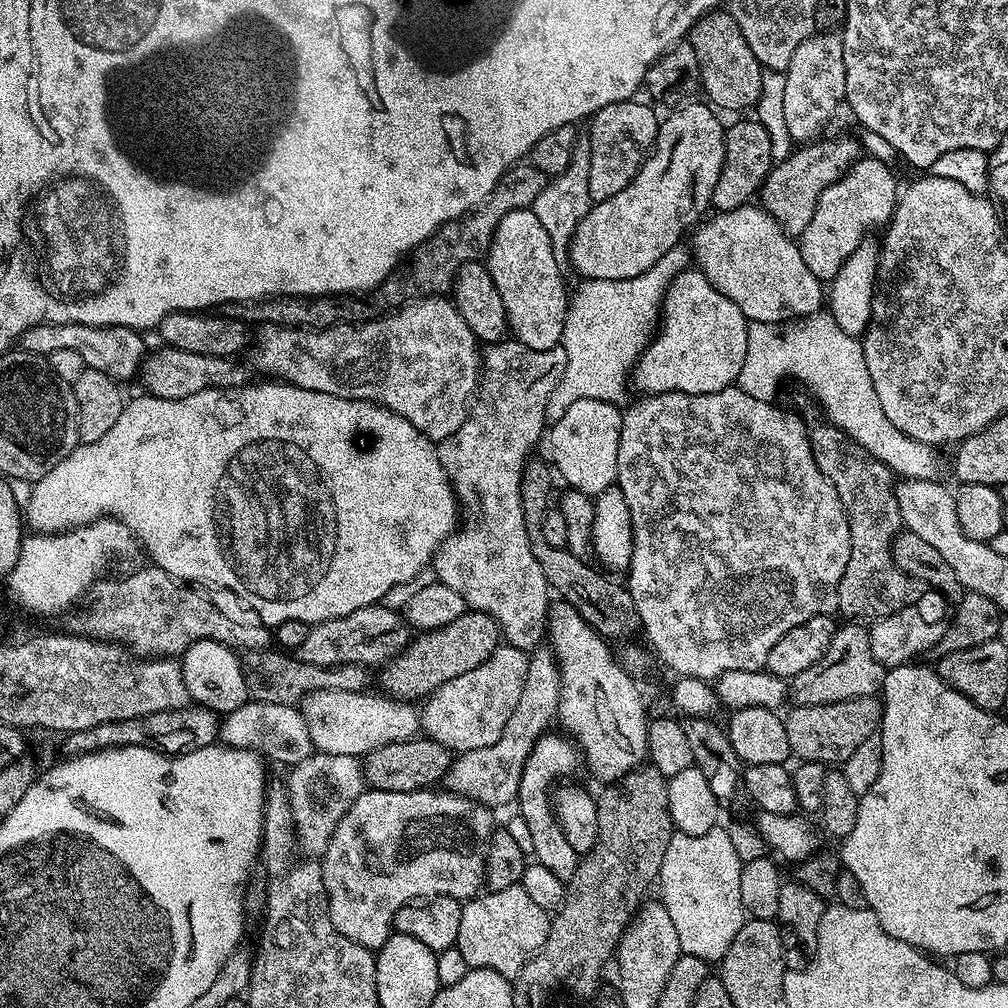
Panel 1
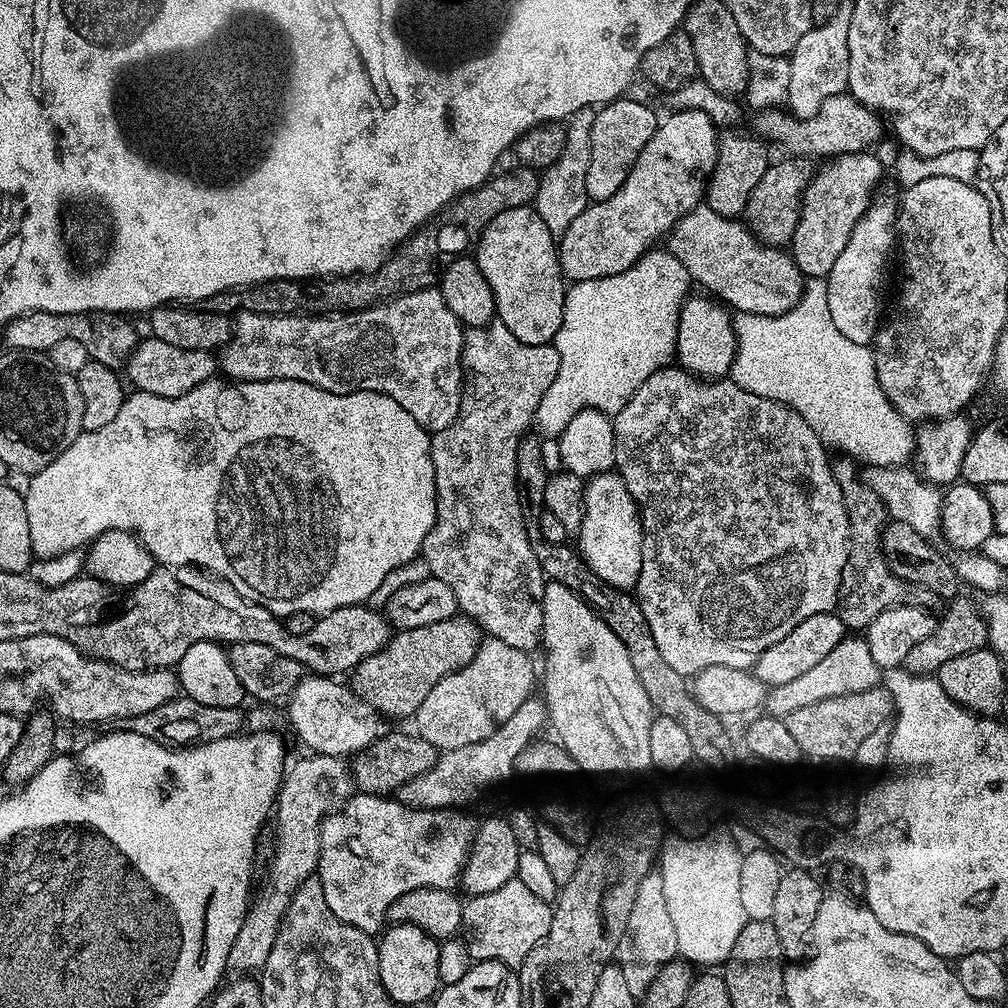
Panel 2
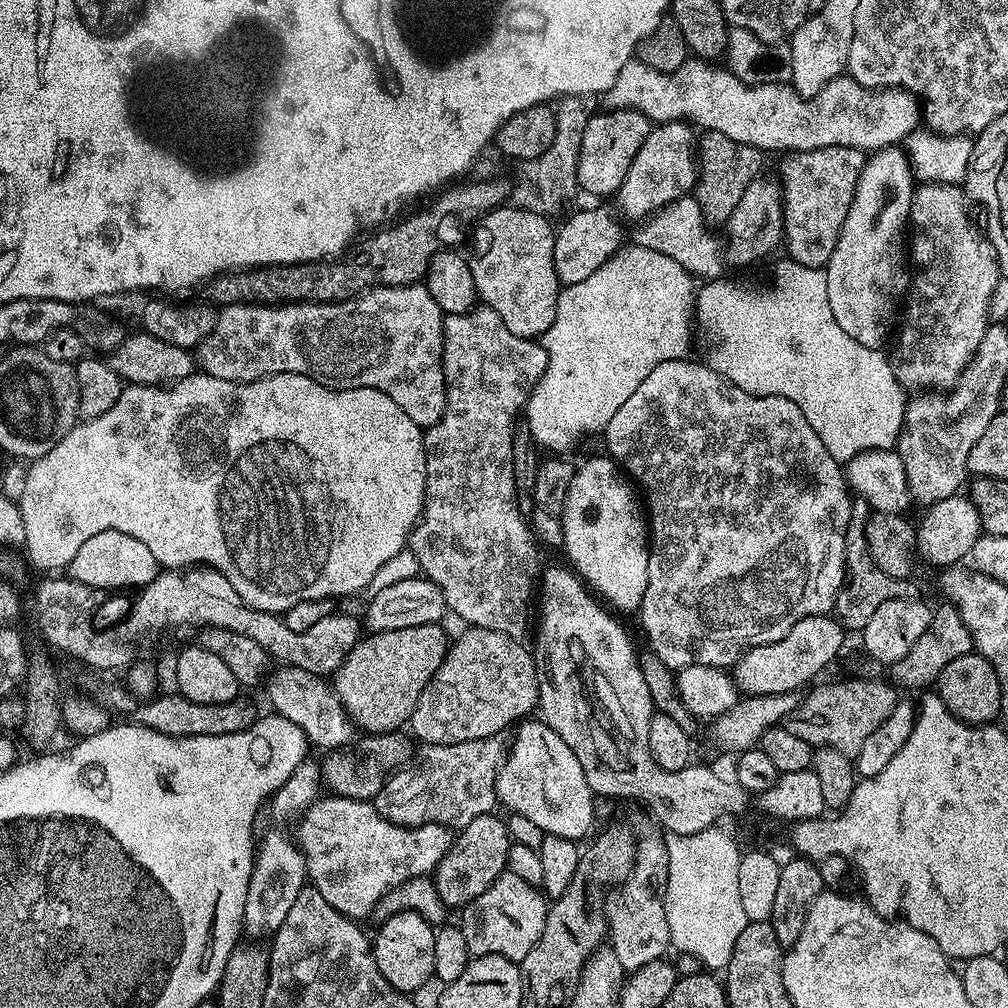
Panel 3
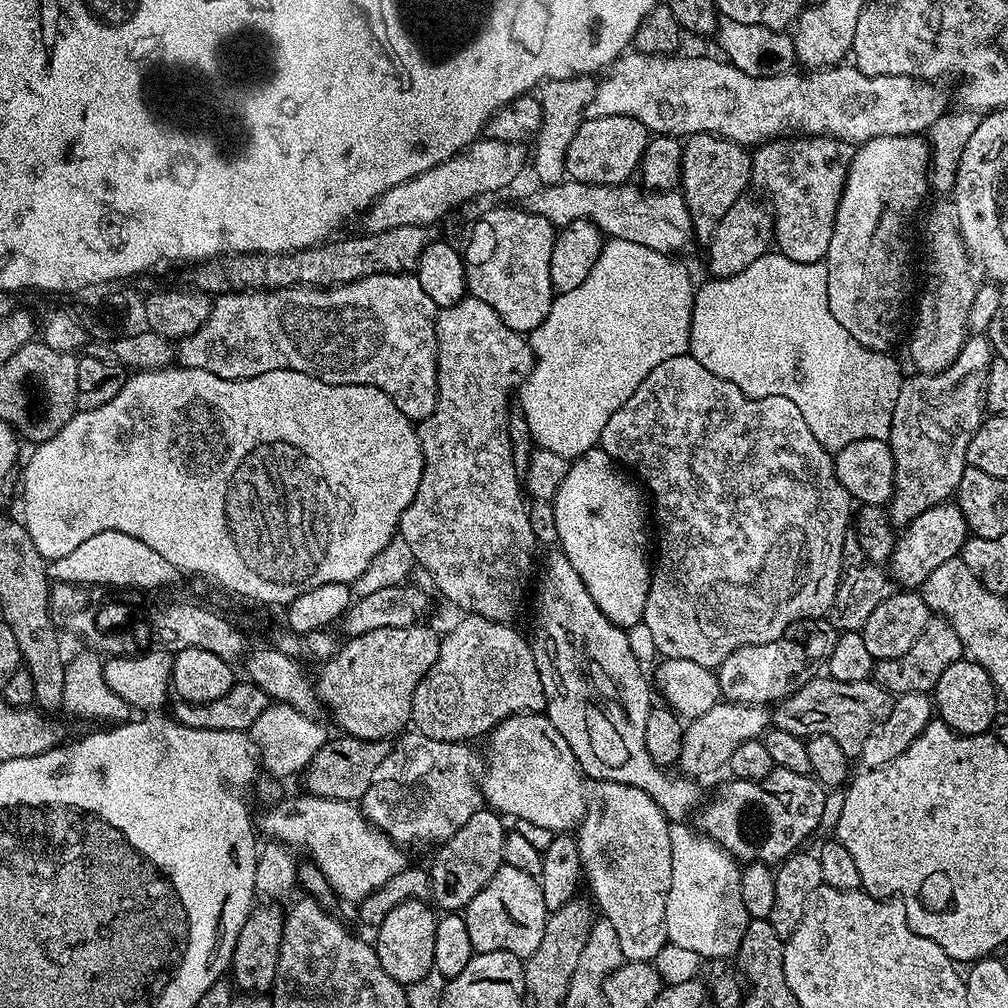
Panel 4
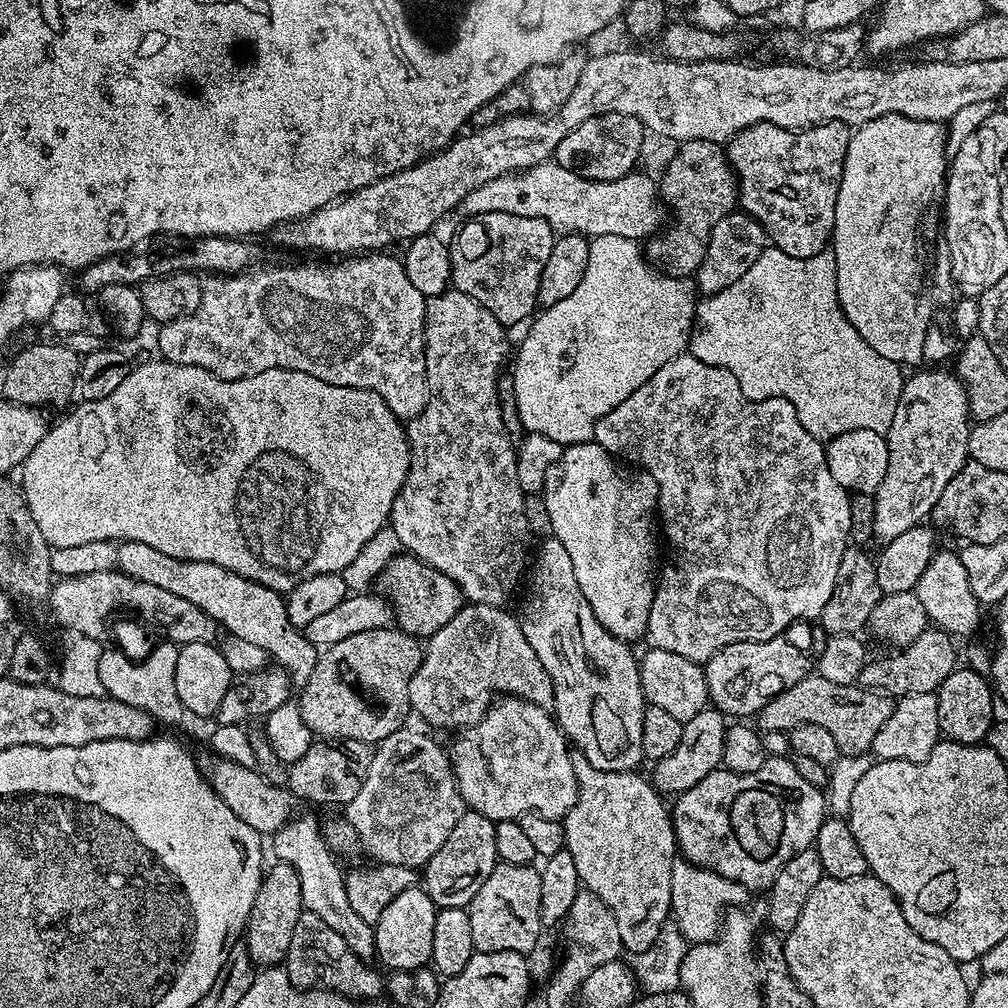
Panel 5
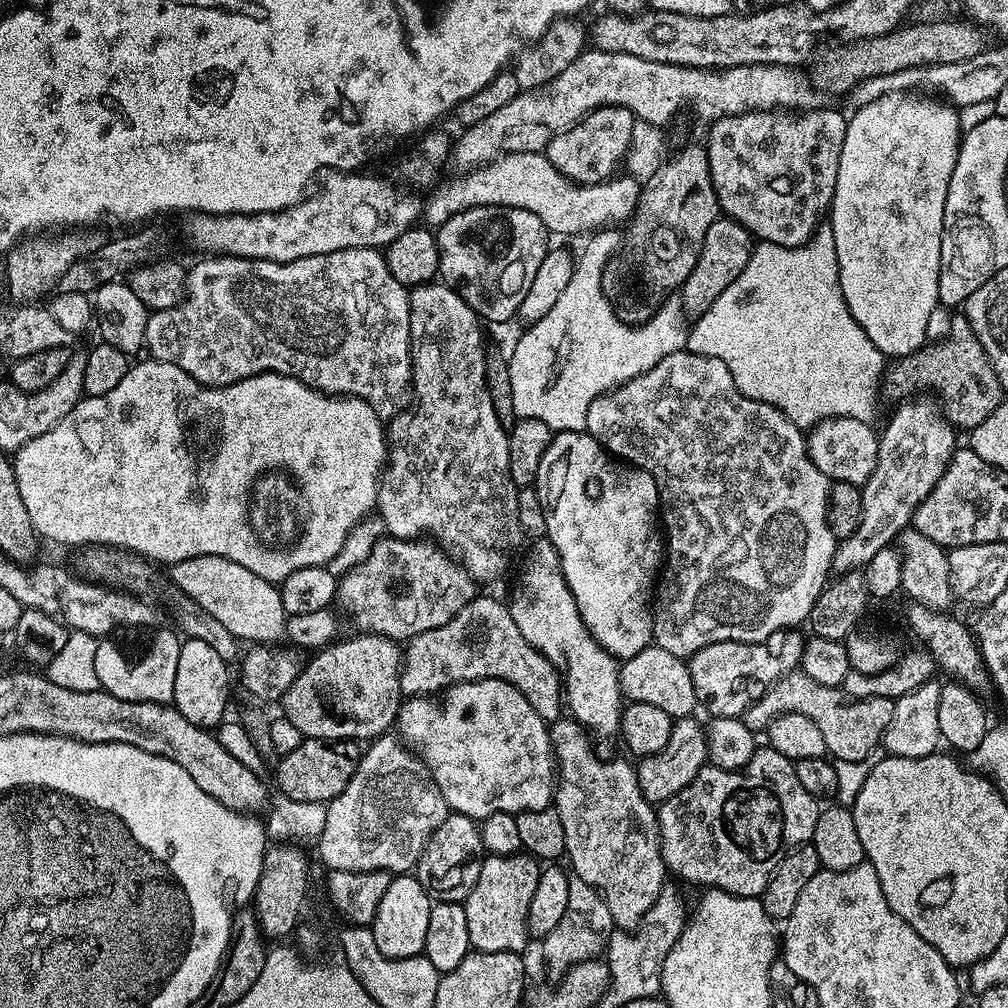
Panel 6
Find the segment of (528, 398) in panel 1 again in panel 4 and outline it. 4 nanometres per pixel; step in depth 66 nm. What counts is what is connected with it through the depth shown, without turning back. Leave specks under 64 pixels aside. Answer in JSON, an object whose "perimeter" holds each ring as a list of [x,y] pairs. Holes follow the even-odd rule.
{"perimeter":[[[471,294],[454,306],[437,311],[436,409],[418,424],[424,469],[398,529],[399,539],[406,541],[413,551],[415,563],[436,579],[441,594],[457,604],[461,613],[501,622],[513,619],[524,591],[529,591],[534,576],[532,555],[538,551],[507,436],[508,395],[524,383],[533,359],[531,343],[521,333],[510,330],[486,302]]]}

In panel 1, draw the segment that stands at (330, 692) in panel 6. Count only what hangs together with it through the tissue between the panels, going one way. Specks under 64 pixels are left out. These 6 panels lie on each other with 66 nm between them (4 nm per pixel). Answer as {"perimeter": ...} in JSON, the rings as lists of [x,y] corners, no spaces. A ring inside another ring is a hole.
{"perimeter":[[[466,610],[462,618],[454,618],[450,626],[430,628],[413,635],[409,639],[407,648],[379,669],[380,684],[384,687],[381,689],[397,700],[416,702],[418,699],[419,701],[437,692],[446,682],[450,682],[450,678],[458,678],[458,674],[466,674],[466,670],[474,670],[474,666],[482,666],[482,662],[486,662],[486,658],[490,658],[490,654],[494,654],[494,650],[501,647],[501,644],[502,629],[494,618],[490,618],[490,614]]]}

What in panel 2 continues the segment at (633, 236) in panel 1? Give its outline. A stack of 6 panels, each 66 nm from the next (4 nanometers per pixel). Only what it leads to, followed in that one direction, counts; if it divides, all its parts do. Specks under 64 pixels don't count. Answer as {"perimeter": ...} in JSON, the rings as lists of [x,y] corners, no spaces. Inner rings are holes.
{"perimeter":[[[682,108],[672,110],[668,117],[657,123],[654,134],[646,146],[642,146],[642,154],[638,154],[638,162],[630,170],[626,182],[618,186],[610,198],[589,203],[588,207],[566,226],[566,230],[558,237],[560,269],[564,272],[565,281],[593,280],[606,278],[610,274],[620,274],[645,252],[653,247],[655,240],[663,241],[671,232],[676,221],[690,210],[694,210],[705,199],[708,190],[708,177],[712,175],[716,165],[717,125],[702,110]]]}

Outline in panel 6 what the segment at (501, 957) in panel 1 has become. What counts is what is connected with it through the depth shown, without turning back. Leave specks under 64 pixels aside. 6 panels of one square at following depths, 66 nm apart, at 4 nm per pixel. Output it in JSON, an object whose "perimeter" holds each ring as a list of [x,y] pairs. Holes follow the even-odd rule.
{"perimeter":[[[527,854],[489,855],[483,861],[477,884],[463,901],[466,930],[470,930],[472,948],[478,952],[523,953],[530,941],[528,911],[530,898],[538,886],[541,865]]]}

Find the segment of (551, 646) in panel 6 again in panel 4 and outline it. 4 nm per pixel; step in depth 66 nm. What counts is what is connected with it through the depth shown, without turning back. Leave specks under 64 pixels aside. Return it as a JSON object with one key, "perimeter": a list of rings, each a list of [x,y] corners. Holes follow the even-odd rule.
{"perimeter":[[[552,551],[556,552],[545,558],[541,568],[539,565],[538,575],[534,580],[534,592],[536,588],[540,605],[536,608],[536,629],[533,630],[532,636],[530,632],[532,653],[536,659],[538,674],[542,678],[548,721],[552,723],[554,730],[558,730],[558,734],[562,734],[562,738],[566,738],[576,759],[577,768],[589,781],[605,780],[634,786],[650,794],[650,798],[654,798],[654,802],[668,821],[687,821],[698,804],[697,781],[683,774],[667,776],[664,773],[667,771],[661,765],[655,764],[650,754],[646,754],[646,734],[642,731],[641,721],[632,717],[643,718],[648,715],[654,706],[654,692],[650,687],[649,677],[648,680],[644,677],[644,672],[640,669],[640,660],[628,641],[629,633],[612,624],[610,618],[606,618],[606,614],[602,614],[598,606],[594,606],[594,598],[590,598],[582,578],[578,578],[578,570],[570,566],[563,551]]]}

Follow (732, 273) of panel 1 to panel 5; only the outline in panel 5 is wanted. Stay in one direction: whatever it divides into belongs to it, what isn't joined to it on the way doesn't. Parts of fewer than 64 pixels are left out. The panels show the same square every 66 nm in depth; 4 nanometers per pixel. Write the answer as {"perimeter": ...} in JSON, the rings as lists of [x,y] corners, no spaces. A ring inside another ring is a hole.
{"perimeter":[[[545,162],[535,164],[533,168],[525,168],[518,172],[512,172],[508,176],[499,176],[490,182],[486,182],[481,188],[476,188],[465,198],[463,207],[476,208],[477,213],[485,212],[494,214],[518,214],[522,218],[542,218],[552,227],[557,234],[577,232],[579,236],[601,236],[602,234],[622,234],[622,238],[630,238],[637,242],[647,241],[649,238],[661,231],[660,208],[662,212],[662,201],[655,179],[651,180],[641,170],[628,172],[620,180],[587,180],[574,170],[566,170],[561,164]]]}

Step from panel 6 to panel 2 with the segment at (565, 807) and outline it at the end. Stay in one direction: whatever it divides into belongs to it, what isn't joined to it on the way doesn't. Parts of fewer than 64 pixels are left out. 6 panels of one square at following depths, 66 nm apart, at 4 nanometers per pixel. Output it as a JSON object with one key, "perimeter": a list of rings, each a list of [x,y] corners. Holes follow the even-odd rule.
{"perimeter":[[[653,870],[646,874],[646,878],[642,878],[642,882],[638,886],[636,905],[630,910],[627,933],[622,938],[622,942],[616,951],[615,963],[620,965],[622,975],[626,977],[626,986],[630,988],[630,994],[637,998],[643,997],[644,992],[650,986],[650,982],[654,982],[654,978],[656,977],[656,973],[659,972],[660,967],[666,962],[677,959],[678,950],[673,923],[670,922],[669,911],[666,910],[662,878],[660,877],[659,871]]]}

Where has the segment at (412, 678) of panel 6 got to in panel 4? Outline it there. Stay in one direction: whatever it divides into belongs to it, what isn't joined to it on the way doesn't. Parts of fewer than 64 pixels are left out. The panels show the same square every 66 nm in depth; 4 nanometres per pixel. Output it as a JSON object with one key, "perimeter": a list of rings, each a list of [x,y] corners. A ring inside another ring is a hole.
{"perimeter":[[[464,614],[459,617],[461,620],[449,630],[448,633],[443,633],[440,649],[436,661],[426,675],[422,678],[422,682],[418,682],[418,686],[414,690],[414,698],[412,699],[412,719],[411,723],[414,725],[415,731],[422,733],[426,738],[434,738],[442,742],[450,742],[455,744],[457,742],[472,742],[475,736],[487,737],[492,729],[505,720],[507,716],[518,716],[526,712],[543,713],[544,706],[544,691],[542,690],[542,678],[538,674],[538,666],[536,659],[532,653],[532,645],[520,632],[515,632],[508,622],[501,622],[499,620],[491,620],[490,618],[482,618],[481,616],[473,616],[471,614]]]}

